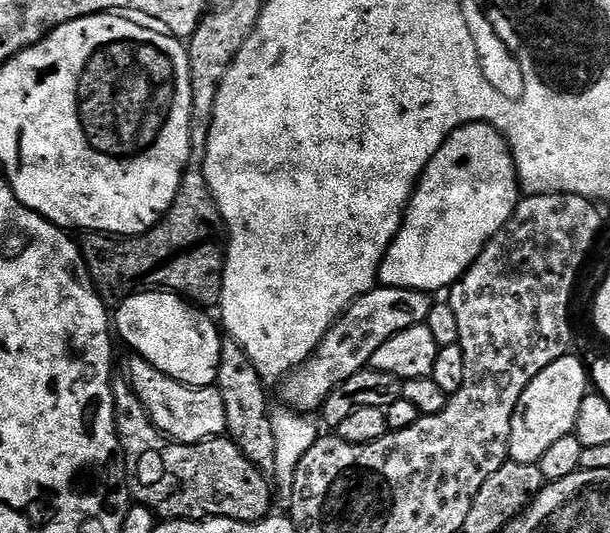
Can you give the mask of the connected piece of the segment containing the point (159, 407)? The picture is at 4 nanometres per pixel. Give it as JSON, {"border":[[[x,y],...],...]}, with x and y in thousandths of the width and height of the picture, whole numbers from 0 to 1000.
{"border":[[[215,666],[210,672],[207,713],[215,717],[221,745],[231,749],[238,771],[248,780],[248,792],[266,818],[295,835],[323,835],[370,814],[369,749],[362,749],[357,730],[311,730],[257,696],[257,689],[244,683],[236,670]]]}

